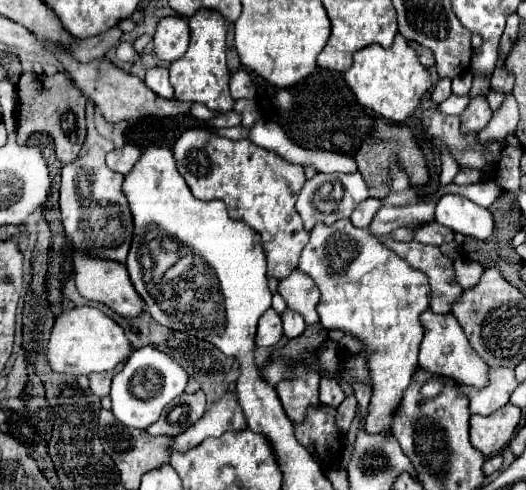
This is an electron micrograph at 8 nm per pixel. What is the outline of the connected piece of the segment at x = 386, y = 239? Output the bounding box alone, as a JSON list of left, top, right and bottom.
[376,234,464,314]

